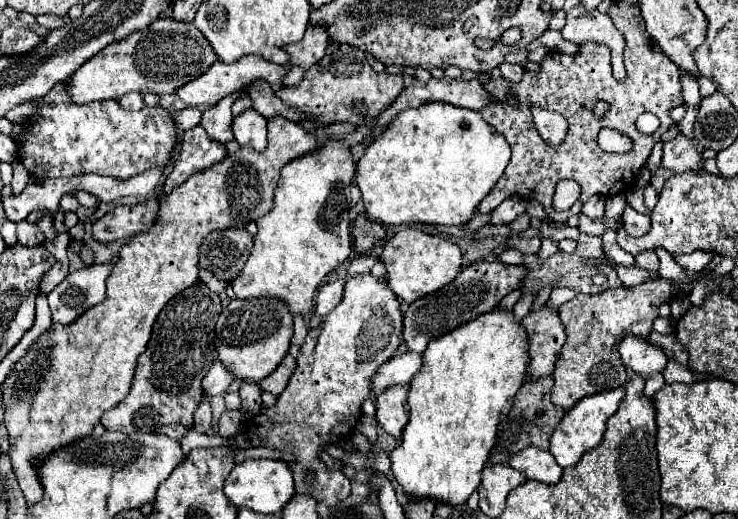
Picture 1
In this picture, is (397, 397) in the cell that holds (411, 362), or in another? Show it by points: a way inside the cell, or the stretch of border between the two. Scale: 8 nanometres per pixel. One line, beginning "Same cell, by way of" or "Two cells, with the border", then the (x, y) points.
Two cells, with the border (376, 416), (376, 400), (378, 400), (386, 390), (389, 390), (390, 388), (392, 388), (392, 386), (395, 385), (408, 385)

